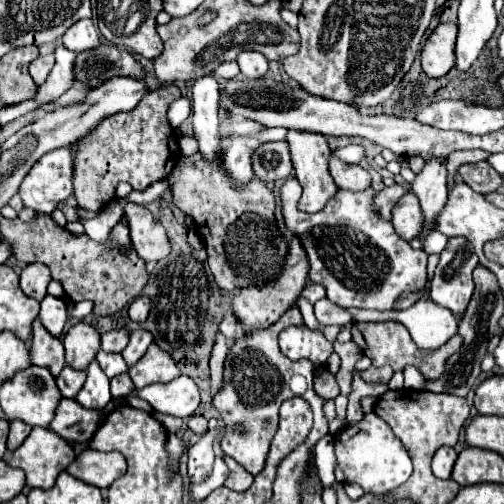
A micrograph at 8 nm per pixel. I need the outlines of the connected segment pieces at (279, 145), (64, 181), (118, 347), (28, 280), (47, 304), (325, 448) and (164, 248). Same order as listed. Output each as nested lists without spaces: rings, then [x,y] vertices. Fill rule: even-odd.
[[[268,142],[256,150],[254,160],[254,174],[264,182],[276,182],[280,178],[288,178],[292,174],[292,162],[288,154],[286,142]]]
[[[60,148],[42,156],[26,174],[20,196],[24,206],[52,214],[72,194],[72,148]]]
[[[110,330],[102,334],[102,350],[104,352],[122,352],[128,344],[128,332],[126,330]]]
[[[32,264],[26,266],[20,274],[20,288],[26,296],[34,298],[34,300],[42,300],[46,296],[46,288],[50,282],[50,270],[44,264]]]
[[[46,296],[40,302],[40,314],[38,320],[42,322],[42,326],[52,334],[52,336],[60,336],[64,330],[64,324],[68,320],[66,314],[66,302],[62,298],[54,298],[54,296]]]
[[[324,436],[316,448],[316,468],[318,468],[318,476],[322,480],[324,486],[330,486],[334,480],[334,468],[336,468],[336,456],[334,456],[334,438],[332,436]]]
[[[126,204],[124,216],[128,218],[132,244],[142,260],[158,262],[170,254],[170,242],[164,226],[150,214],[146,206]]]

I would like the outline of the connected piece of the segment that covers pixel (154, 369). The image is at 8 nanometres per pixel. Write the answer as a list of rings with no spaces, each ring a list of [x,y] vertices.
[[[156,344],[148,348],[148,352],[136,362],[136,366],[130,368],[130,378],[136,386],[136,390],[156,384],[156,382],[170,382],[180,376],[180,370],[172,356],[164,350],[160,350]]]

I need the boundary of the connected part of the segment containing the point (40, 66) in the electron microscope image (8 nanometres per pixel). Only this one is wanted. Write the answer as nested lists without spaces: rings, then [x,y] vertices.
[[[44,54],[44,56],[36,58],[36,60],[30,64],[30,74],[32,74],[32,78],[34,78],[34,82],[36,82],[38,86],[44,84],[44,80],[46,80],[46,76],[50,74],[52,66],[54,66],[54,54]]]

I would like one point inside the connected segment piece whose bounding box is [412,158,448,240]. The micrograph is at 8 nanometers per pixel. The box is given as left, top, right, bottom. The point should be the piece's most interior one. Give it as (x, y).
(430, 187)

